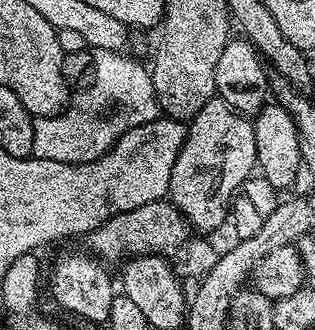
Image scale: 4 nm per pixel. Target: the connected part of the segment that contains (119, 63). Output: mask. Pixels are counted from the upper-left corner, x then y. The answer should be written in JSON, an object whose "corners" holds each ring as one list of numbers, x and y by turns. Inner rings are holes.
{"corners":[[100,48,91,51,94,66,92,84,75,95,73,93,61,114,35,119,33,157,56,163,88,163,106,154,124,132,159,117,149,69,125,54]]}

